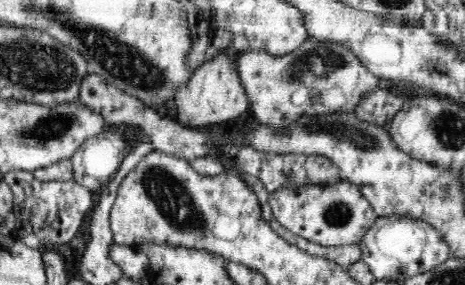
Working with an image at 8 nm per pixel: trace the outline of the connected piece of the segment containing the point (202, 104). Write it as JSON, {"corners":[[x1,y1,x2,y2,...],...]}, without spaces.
{"corners":[[218,51,221,54,217,59,210,59,203,63,191,75,188,85,178,90,175,97,176,113,183,126,192,127,193,130,204,130,212,125,222,126,222,123,234,122,242,113,248,111,249,100,244,92,239,73,232,64,233,57,224,56,229,51]]}

